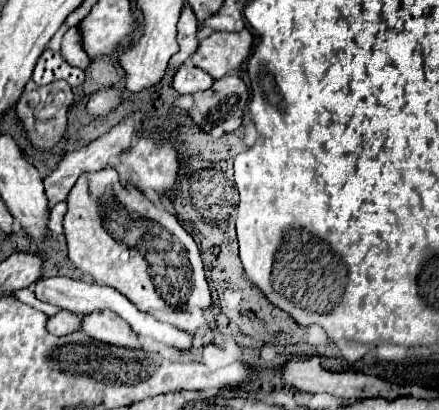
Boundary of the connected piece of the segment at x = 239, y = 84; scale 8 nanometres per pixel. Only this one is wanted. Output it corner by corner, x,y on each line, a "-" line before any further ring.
226,75
210,89
194,93
194,105
188,109
188,113
204,131
210,131
214,125
218,125
226,133
232,133
242,125
248,101
250,93
242,77

